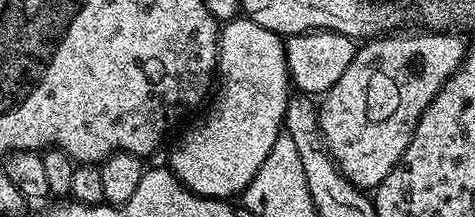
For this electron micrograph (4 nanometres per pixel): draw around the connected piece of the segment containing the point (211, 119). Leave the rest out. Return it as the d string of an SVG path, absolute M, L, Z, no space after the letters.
M237 16L231 22L220 26L220 52L218 55L218 89L211 99L212 107L201 120L200 126L192 126L184 134L184 139L172 150L170 169L187 190L193 190L203 198L232 200L243 195L244 190L254 180L262 160L270 156L282 133L284 113L290 97L288 64L284 55L285 39L281 35L254 24L250 19Z

